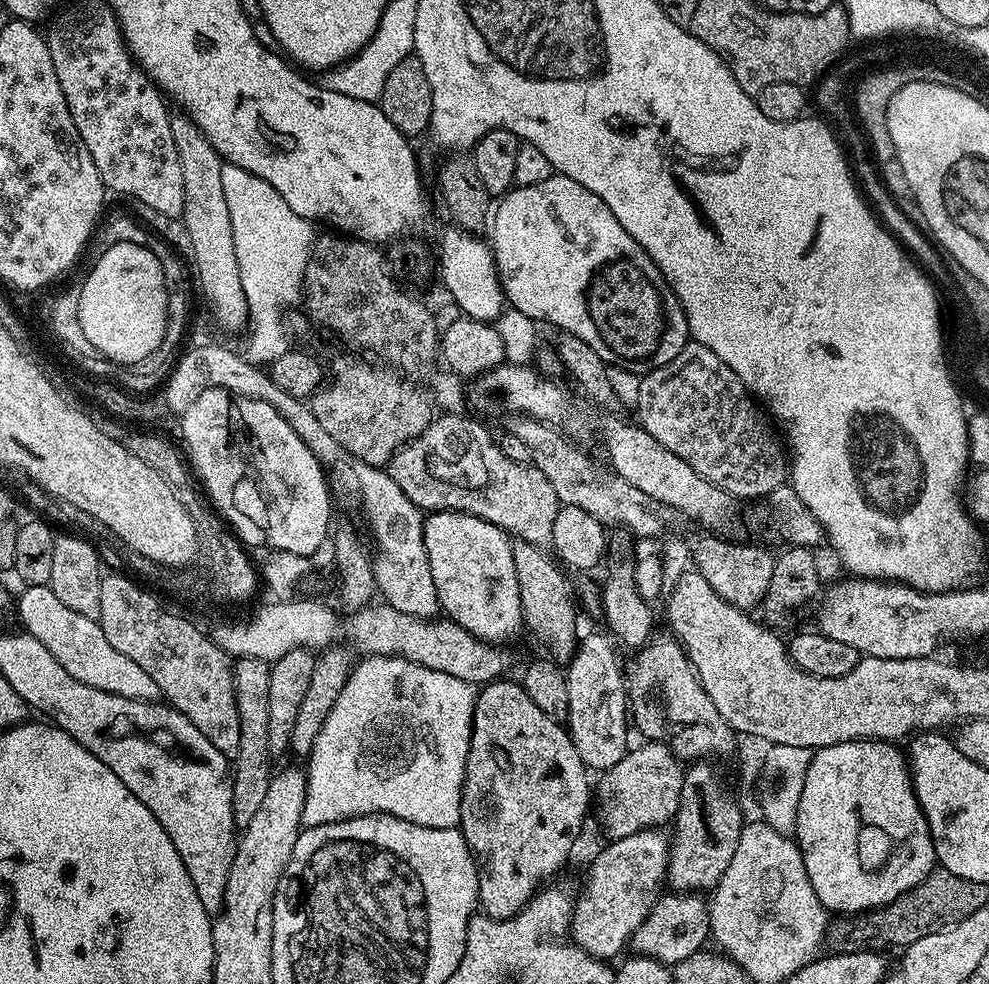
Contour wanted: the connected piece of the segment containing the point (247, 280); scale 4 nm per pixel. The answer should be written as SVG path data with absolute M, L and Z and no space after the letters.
M230 163L222 170L222 194L229 207L239 278L248 306L245 357L252 364L269 364L290 350L282 326L283 308L303 299L306 262L314 243L313 225L283 201L262 178Z

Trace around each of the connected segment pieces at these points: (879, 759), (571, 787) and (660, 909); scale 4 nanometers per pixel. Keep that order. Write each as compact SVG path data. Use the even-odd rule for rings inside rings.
M865 738L863 740L846 740L841 744L834 744L829 748L818 748L812 752L812 761L810 761L806 770L806 782L802 782L802 794L798 802L798 818L794 829L794 840L799 845L810 884L813 886L818 900L829 913L861 914L869 909L881 908L884 904L890 904L915 884L922 882L937 863L936 851L932 845L932 836L928 832L928 823L924 817L924 811L920 809L916 791L912 789L910 765L905 753L901 749L899 752L895 748L896 746L895 743L887 740Z
M497 678L490 684L485 684L477 691L476 705L474 706L474 718L472 719L472 737L470 738L470 754L466 758L466 774L464 775L464 793L460 799L460 823L458 825L463 832L468 845L472 848L472 855L476 858L476 866L480 869L480 899L479 907L483 915L495 920L505 920L514 914L518 914L532 901L533 896L540 891L542 885L568 860L568 851L576 844L580 836L580 827L584 824L584 815L588 812L588 800L590 804L590 784L588 788L589 769L584 767L582 758L578 758L578 750L574 746L572 737L568 735L568 729L563 723L544 711L526 694L523 683L516 684L509 678Z
M676 892L671 895L661 895L660 899L654 902L654 906L646 914L642 926L638 926L638 930L634 930L630 948L637 956L648 956L651 960L658 961L659 964L675 966L678 962L682 962L682 958L690 958L690 954L701 951L707 945L704 943L709 943L709 901L703 895L695 892Z

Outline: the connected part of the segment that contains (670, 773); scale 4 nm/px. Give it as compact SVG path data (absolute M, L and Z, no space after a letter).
M644 742L641 745L628 751L618 766L607 768L599 777L600 785L594 788L595 803L596 800L600 803L600 824L612 840L638 834L638 830L668 826L676 819L685 765L665 744Z

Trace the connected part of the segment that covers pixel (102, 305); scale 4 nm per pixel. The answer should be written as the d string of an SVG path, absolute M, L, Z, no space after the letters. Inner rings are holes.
M117 242L111 244L110 247L103 249L99 253L101 256L97 258L96 263L91 265L91 270L94 274L90 278L86 278L86 290L84 291L84 303L81 305L80 320L84 327L82 331L86 334L86 338L91 338L93 345L102 349L102 354L110 354L112 361L116 361L119 356L137 356L139 360L146 358L148 348L156 348L162 335L162 325L168 320L168 302L170 293L167 284L164 283L164 275L162 274L162 266L158 266L158 258L154 258L154 254L150 254L150 250L146 250L142 246L134 246Z

